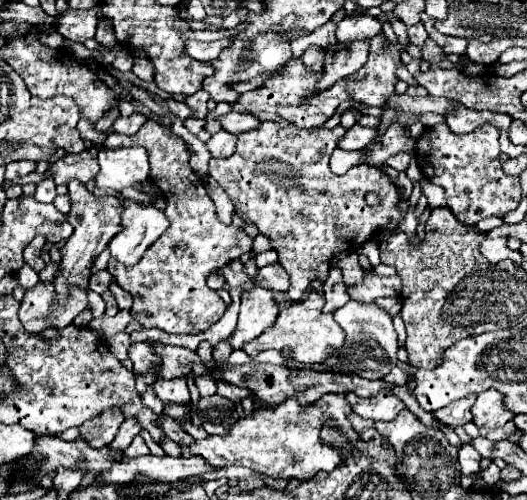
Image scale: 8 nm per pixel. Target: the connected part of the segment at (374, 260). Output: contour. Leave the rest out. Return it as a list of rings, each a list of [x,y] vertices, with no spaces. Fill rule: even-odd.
[[[372,237],[371,239],[368,239],[366,243],[361,245],[361,247],[357,249],[356,252],[358,254],[363,253],[369,259],[369,262],[373,267],[376,267],[381,263],[379,245],[377,243],[377,240],[374,237]]]

